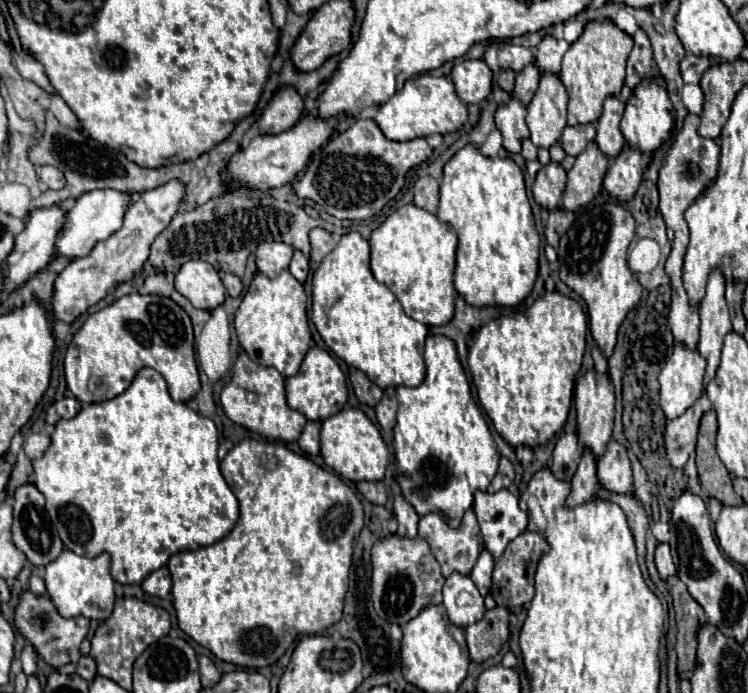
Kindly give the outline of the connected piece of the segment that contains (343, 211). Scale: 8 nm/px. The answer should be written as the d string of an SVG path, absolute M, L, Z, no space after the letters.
M356 118L354 124L322 146L310 160L302 180L294 182L298 198L310 198L334 218L364 220L378 214L404 186L406 172L428 160L432 148L424 138L408 142L388 140L370 118Z

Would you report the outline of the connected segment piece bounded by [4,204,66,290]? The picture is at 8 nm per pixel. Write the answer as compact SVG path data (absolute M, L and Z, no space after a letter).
M56 204L30 212L30 218L26 222L24 232L18 236L14 252L8 256L8 260L4 264L4 272L6 272L4 288L6 290L18 288L18 284L22 284L22 280L26 280L26 276L34 276L34 272L40 272L50 262L50 258L54 256L56 236L64 224L66 224L66 212Z

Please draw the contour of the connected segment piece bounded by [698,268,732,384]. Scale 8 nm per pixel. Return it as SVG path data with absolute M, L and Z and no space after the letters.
M716 268L710 272L708 284L706 284L706 294L700 302L700 342L698 350L706 358L706 376L704 384L708 384L714 378L714 372L718 370L720 364L720 352L722 352L722 342L724 336L732 330L730 324L730 314L728 314L728 304L724 298L724 276Z

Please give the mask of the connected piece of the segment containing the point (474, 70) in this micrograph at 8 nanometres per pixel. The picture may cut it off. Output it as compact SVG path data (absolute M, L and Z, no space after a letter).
M462 60L456 62L450 78L454 82L456 94L466 104L480 104L492 92L492 70L484 60Z

